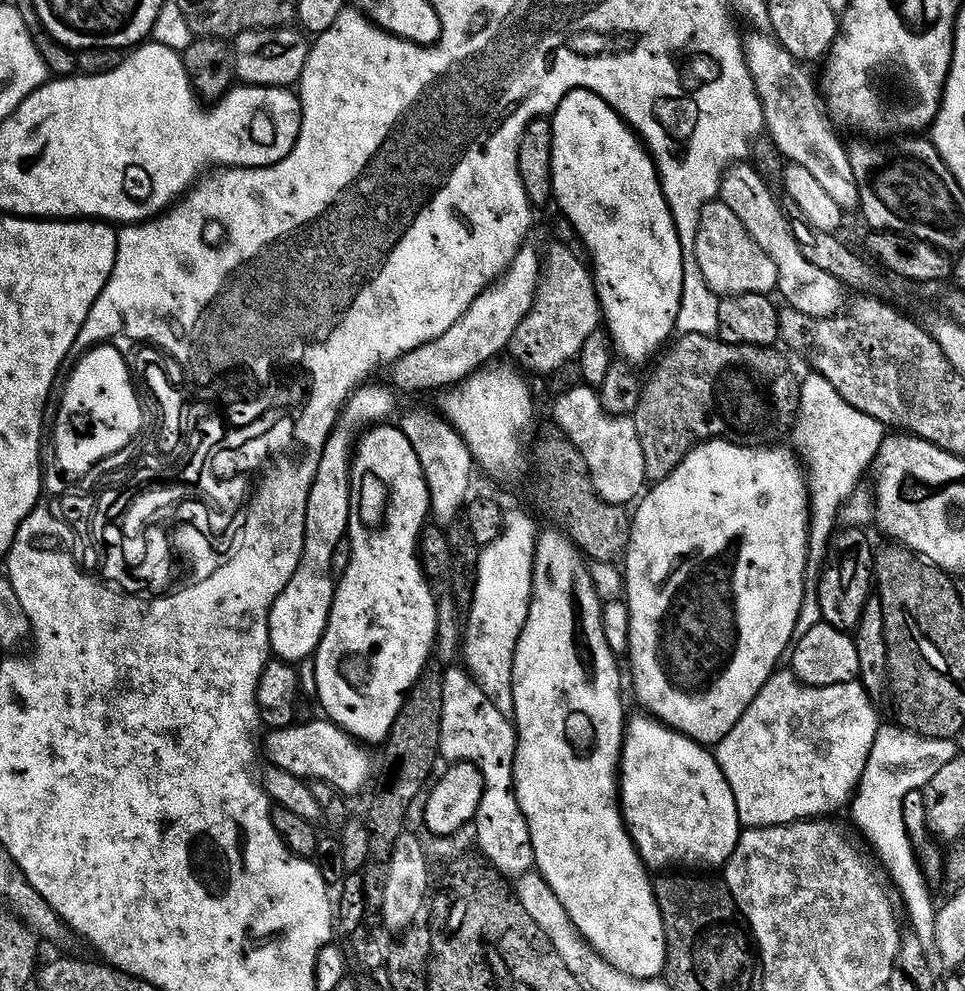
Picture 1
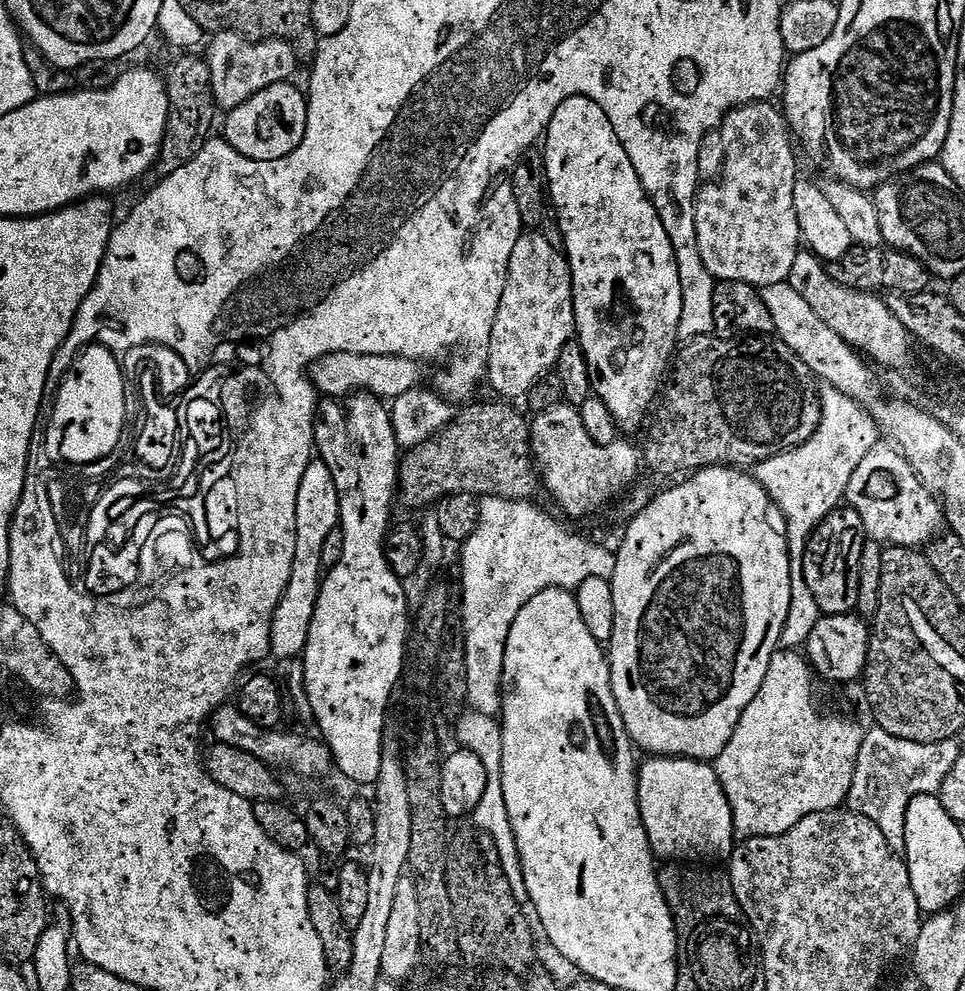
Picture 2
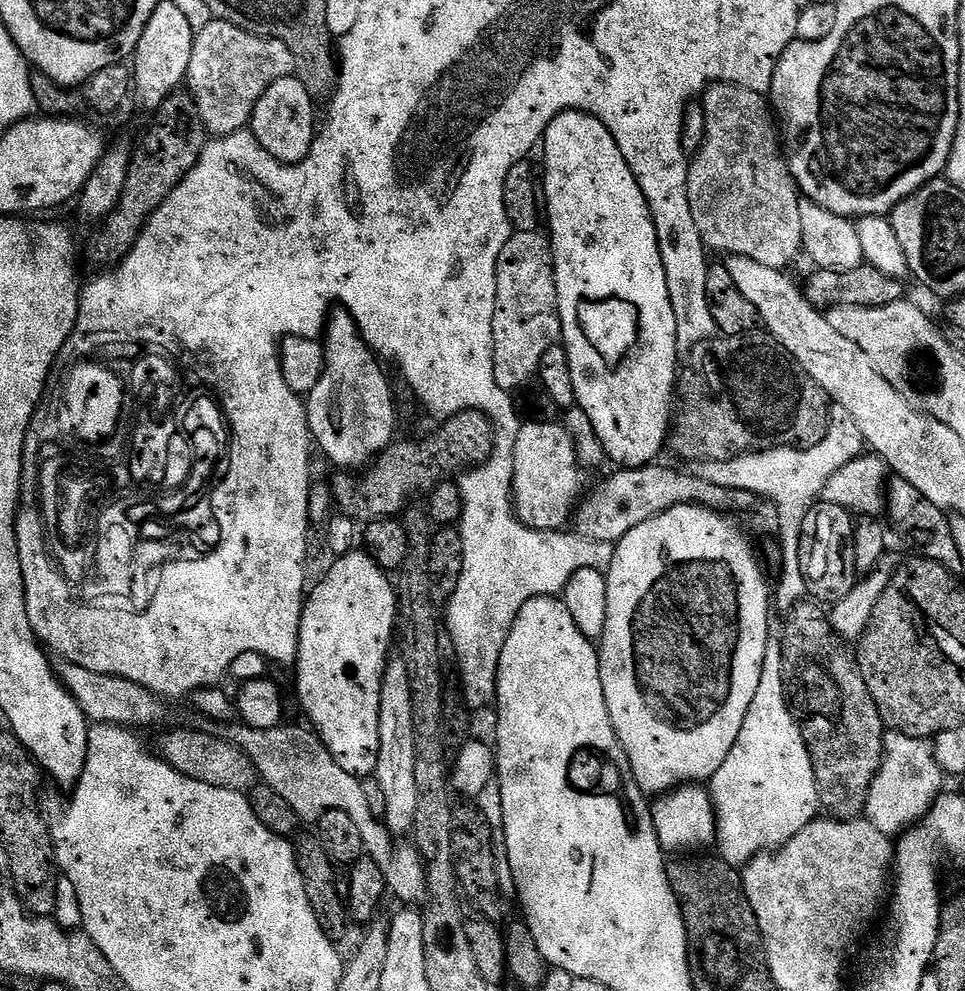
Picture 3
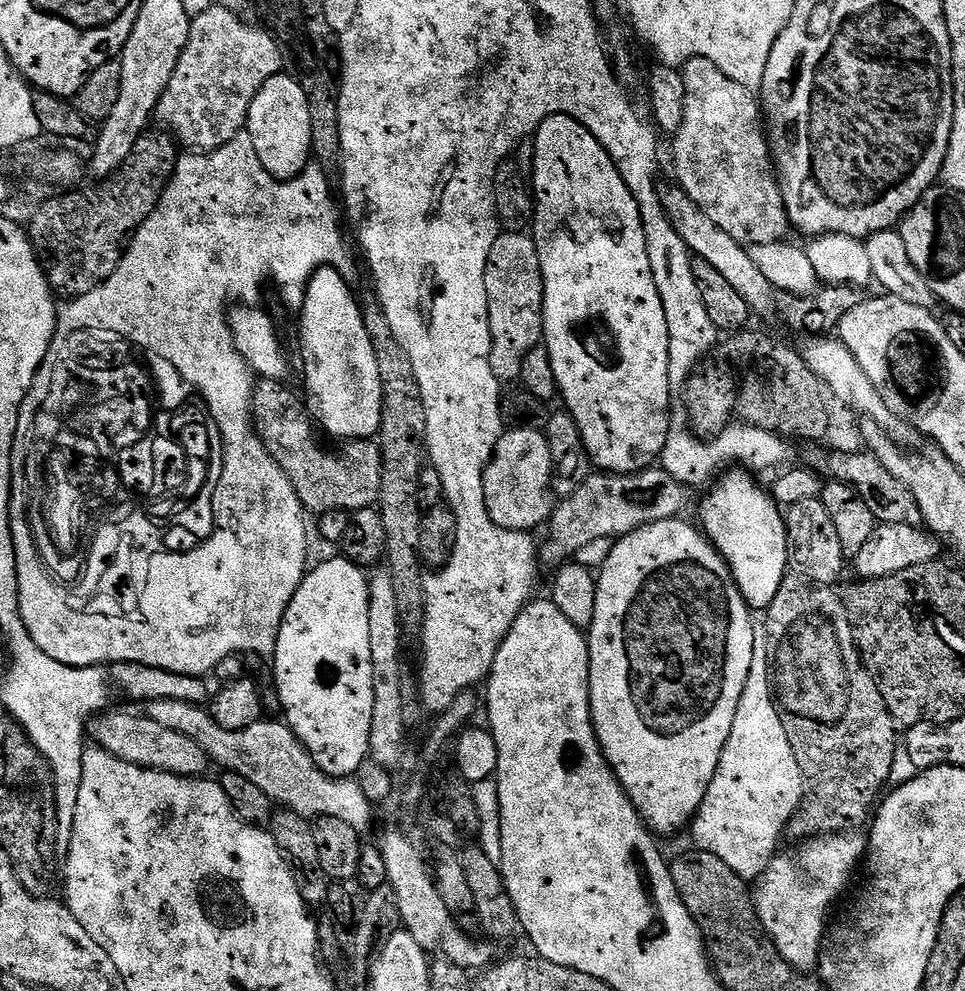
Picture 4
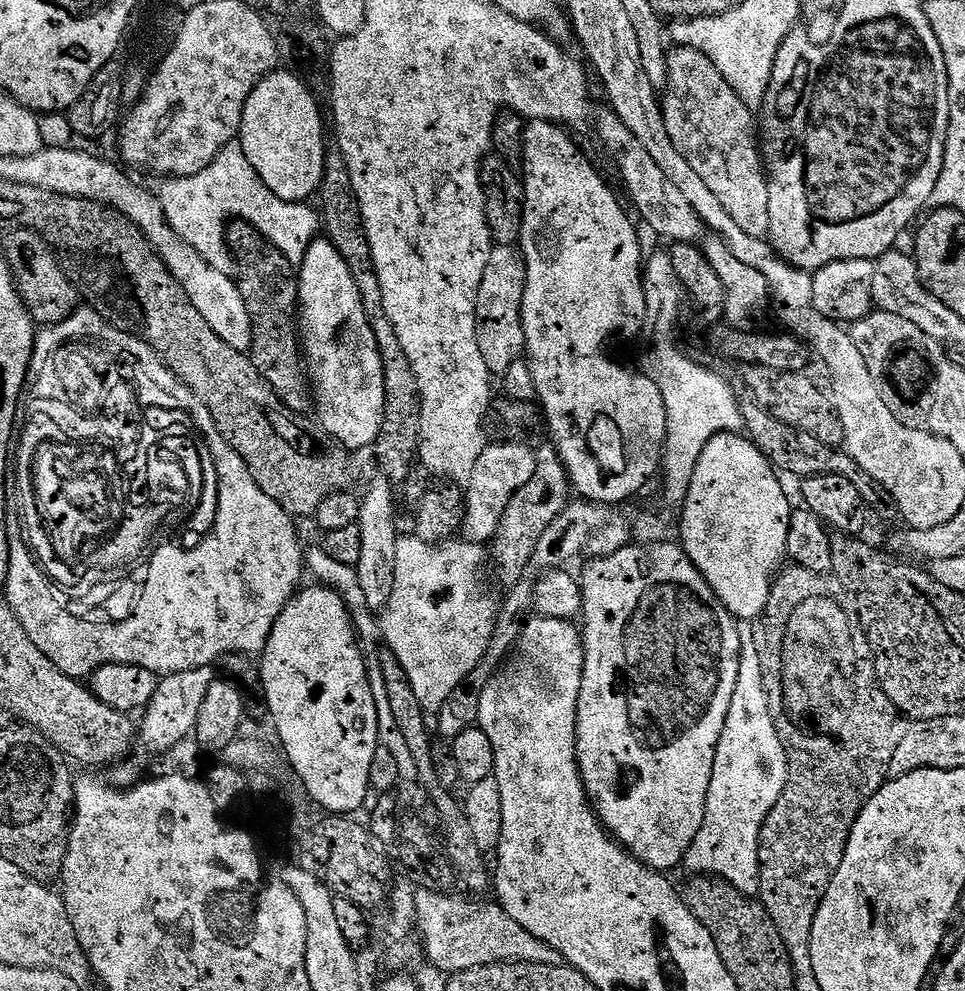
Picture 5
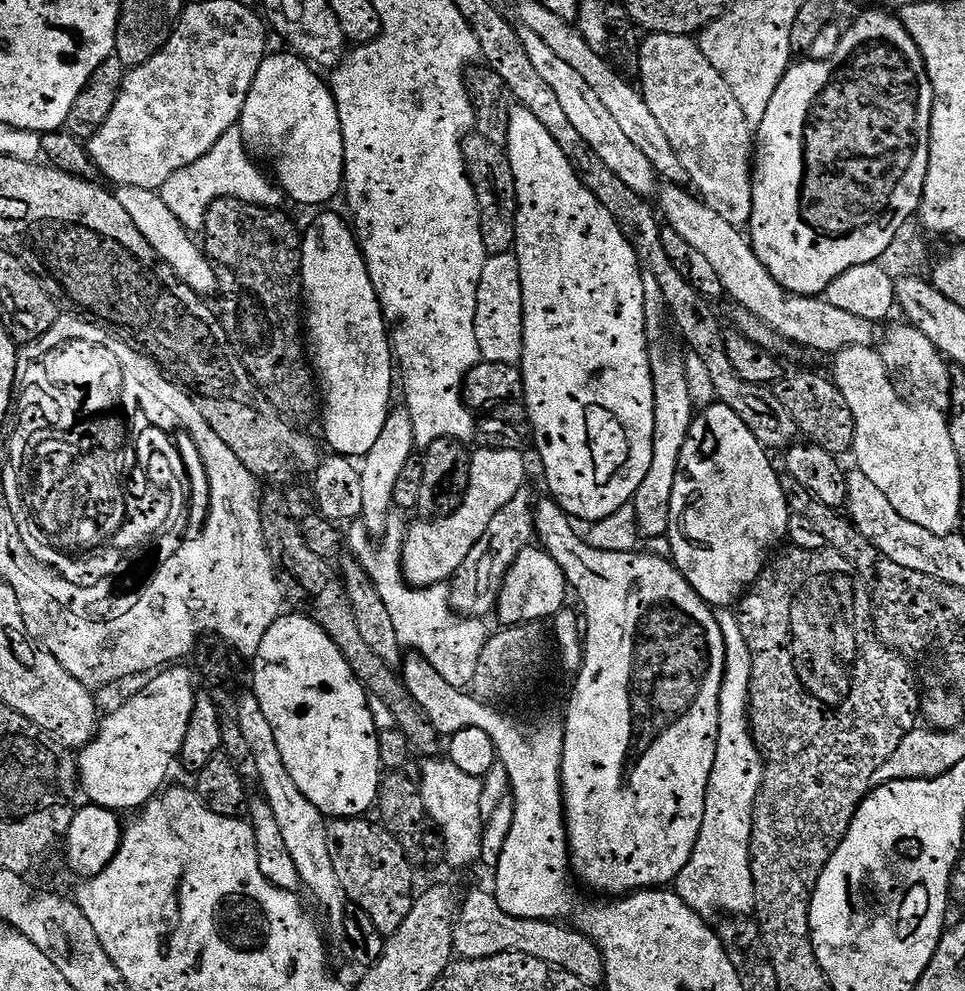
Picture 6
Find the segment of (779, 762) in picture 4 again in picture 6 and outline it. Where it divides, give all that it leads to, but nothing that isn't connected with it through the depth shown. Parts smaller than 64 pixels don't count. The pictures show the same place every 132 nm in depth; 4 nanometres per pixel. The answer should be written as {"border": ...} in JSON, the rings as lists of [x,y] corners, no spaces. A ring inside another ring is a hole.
{"border":[[[717,608],[715,609],[715,613],[718,630],[722,630],[722,638],[726,646],[722,690],[718,694],[718,750],[714,758],[714,770],[710,770],[710,782],[706,786],[706,810],[702,814],[702,830],[698,834],[698,842],[694,846],[694,854],[690,858],[690,862],[686,862],[682,874],[678,874],[678,878],[674,882],[674,891],[676,895],[683,898],[686,906],[690,906],[695,912],[699,912],[705,918],[712,918],[715,912],[724,912],[720,914],[728,918],[748,918],[751,917],[755,910],[754,878],[752,877],[752,815],[754,814],[754,806],[756,805],[756,796],[764,786],[764,757],[760,755],[760,751],[756,748],[756,743],[752,737],[752,725],[748,722],[748,699],[750,698],[750,682],[752,681],[752,655],[750,654],[750,646],[746,646],[746,638],[742,635],[739,618],[732,608]]]}

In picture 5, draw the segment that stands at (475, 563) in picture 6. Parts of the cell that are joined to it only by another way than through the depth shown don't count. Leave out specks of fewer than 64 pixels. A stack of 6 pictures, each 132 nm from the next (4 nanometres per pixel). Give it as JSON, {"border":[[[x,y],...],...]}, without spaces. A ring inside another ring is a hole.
{"border":[[[546,444],[541,449],[537,449],[535,470],[532,472],[529,482],[526,482],[525,486],[522,486],[511,498],[493,531],[490,540],[492,548],[489,547],[488,554],[500,577],[512,580],[525,572],[543,531],[547,526],[550,526],[550,522],[565,509],[569,502],[570,481],[568,474],[555,447]]]}

